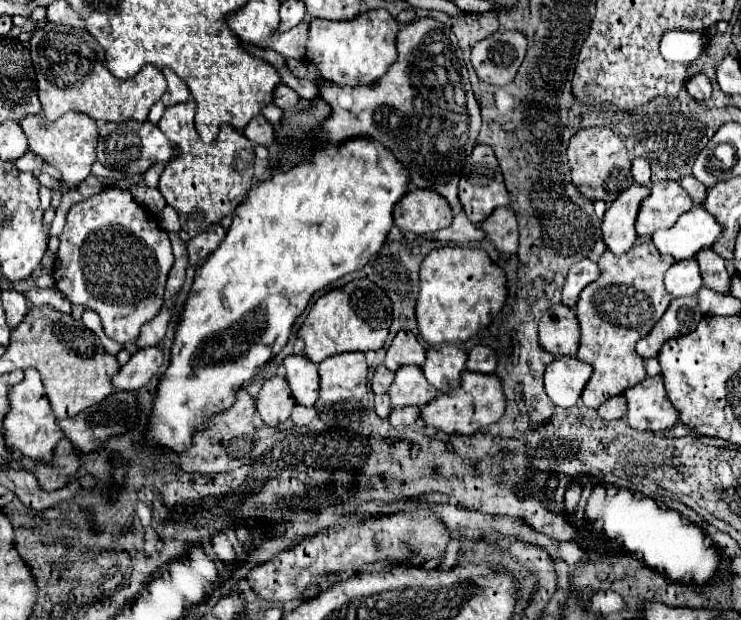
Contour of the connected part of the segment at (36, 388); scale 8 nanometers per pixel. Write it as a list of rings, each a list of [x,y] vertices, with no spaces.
[[[29,368],[25,372],[25,380],[11,388],[9,400],[11,400],[11,412],[3,420],[3,432],[5,432],[7,446],[11,446],[13,450],[19,450],[21,454],[25,454],[33,460],[51,462],[55,456],[55,446],[63,438],[63,430],[59,428],[59,424],[55,420],[55,414],[49,404],[49,398],[47,398],[39,372]]]

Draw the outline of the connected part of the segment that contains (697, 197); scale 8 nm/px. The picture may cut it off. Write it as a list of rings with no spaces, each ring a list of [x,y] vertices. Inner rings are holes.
[[[685,176],[683,180],[679,180],[679,184],[689,192],[689,196],[693,198],[693,202],[703,202],[705,200],[705,194],[707,194],[707,188],[693,176]]]

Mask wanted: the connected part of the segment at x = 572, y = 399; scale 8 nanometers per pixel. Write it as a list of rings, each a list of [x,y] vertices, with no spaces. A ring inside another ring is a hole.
[[[559,356],[545,370],[545,392],[557,406],[571,408],[581,398],[591,374],[593,366],[571,356]]]

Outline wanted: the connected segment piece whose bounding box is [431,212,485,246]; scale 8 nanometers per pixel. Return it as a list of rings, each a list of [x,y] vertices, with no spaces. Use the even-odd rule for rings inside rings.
[[[459,212],[459,214],[453,218],[453,224],[451,224],[449,228],[443,228],[443,230],[435,232],[431,238],[433,238],[433,240],[441,240],[443,244],[449,242],[449,244],[467,246],[467,244],[485,240],[485,232],[483,232],[479,226],[473,226],[465,212]]]

